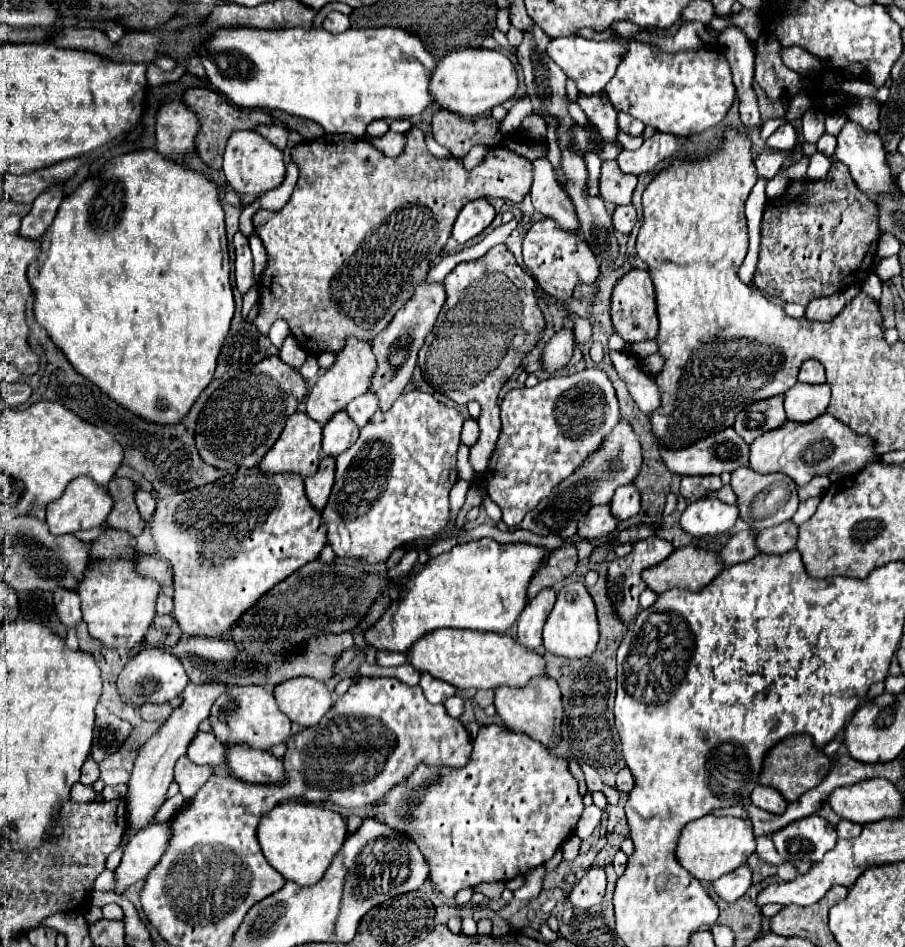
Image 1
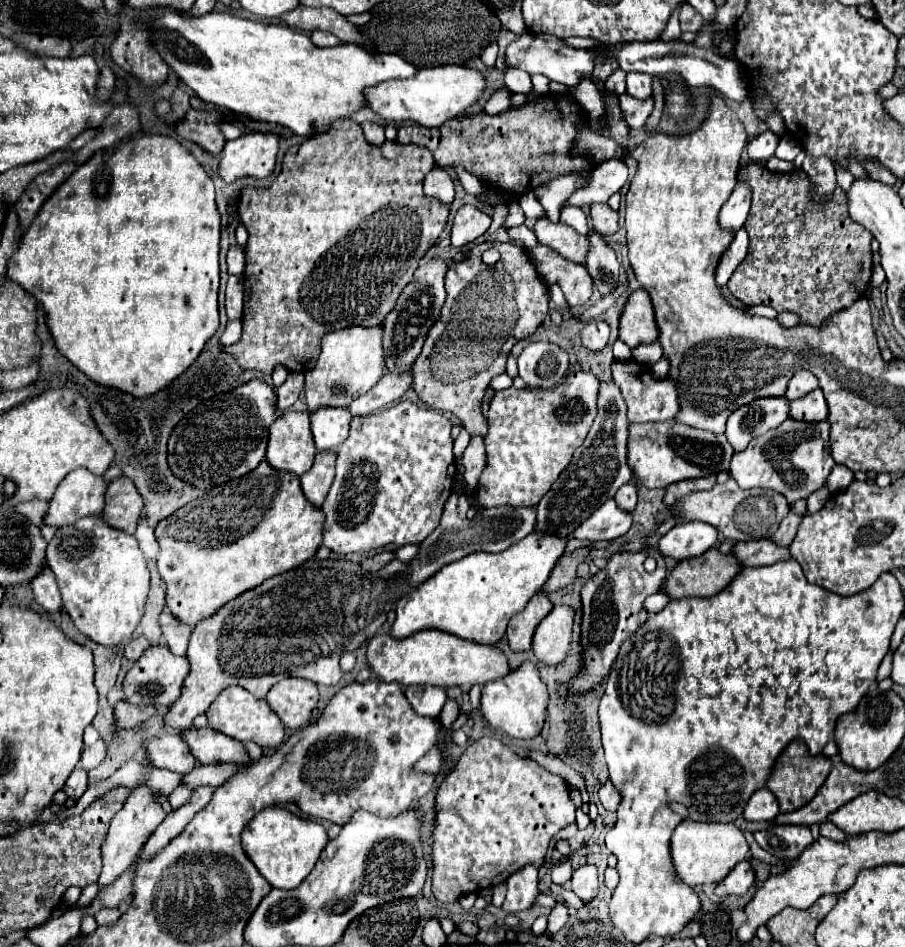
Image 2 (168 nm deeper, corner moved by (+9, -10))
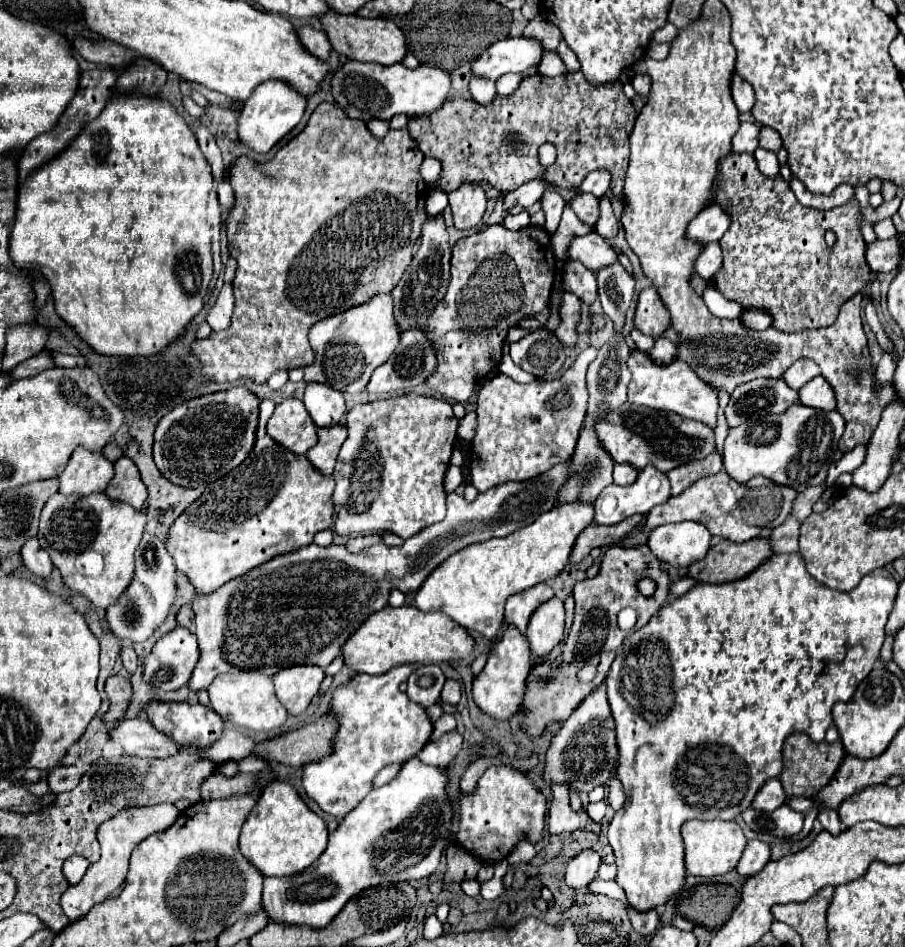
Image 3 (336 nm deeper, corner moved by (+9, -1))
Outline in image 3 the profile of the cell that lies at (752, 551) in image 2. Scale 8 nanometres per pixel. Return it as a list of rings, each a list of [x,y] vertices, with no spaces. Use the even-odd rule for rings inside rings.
[[[790,515],[786,523],[778,525],[772,531],[770,543],[774,553],[796,553],[798,551],[798,537],[800,537],[800,521]]]

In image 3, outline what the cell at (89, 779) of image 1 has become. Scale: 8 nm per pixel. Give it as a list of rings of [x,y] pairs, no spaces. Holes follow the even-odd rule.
[[[70,765],[70,767],[54,767],[48,773],[46,781],[52,793],[64,793],[64,791],[72,791],[78,785],[80,777],[82,777],[80,767]]]

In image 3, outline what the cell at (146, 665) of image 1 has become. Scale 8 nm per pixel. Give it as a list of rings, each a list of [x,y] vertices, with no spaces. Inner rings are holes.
[[[178,625],[174,631],[160,637],[146,657],[144,681],[164,691],[174,691],[188,683],[198,657],[200,649],[196,635]]]

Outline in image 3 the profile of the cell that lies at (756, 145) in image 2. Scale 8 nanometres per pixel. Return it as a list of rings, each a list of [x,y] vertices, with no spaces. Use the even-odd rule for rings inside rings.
[[[742,123],[738,133],[732,137],[732,151],[734,153],[754,153],[758,147],[758,133],[760,127],[754,123]]]

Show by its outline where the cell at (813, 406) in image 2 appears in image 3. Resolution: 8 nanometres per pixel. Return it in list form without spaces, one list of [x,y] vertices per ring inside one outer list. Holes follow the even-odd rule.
[[[818,375],[810,383],[806,383],[806,387],[800,389],[800,403],[814,409],[830,411],[836,409],[836,395],[830,383],[822,375]]]

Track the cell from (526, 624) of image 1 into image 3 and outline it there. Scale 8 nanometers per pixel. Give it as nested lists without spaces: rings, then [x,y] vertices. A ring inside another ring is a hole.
[[[538,583],[522,593],[512,595],[506,601],[506,623],[516,625],[524,633],[528,627],[530,615],[536,611],[538,605],[542,605],[550,597],[554,597],[554,591],[546,583]]]

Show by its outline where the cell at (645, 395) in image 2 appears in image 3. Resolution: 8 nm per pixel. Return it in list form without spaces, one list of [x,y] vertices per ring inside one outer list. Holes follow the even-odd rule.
[[[632,351],[628,359],[628,367],[632,371],[632,381],[628,387],[628,401],[634,405],[644,405],[650,409],[660,409],[660,411],[670,411],[678,413],[680,417],[700,421],[708,427],[716,427],[718,419],[718,389],[712,387],[710,383],[702,381],[686,361],[674,359],[670,365],[662,367],[656,365],[646,353],[642,351]]]

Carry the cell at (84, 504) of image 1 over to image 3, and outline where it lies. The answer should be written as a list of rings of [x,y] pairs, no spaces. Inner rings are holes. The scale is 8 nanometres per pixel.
[[[76,447],[66,469],[60,475],[60,491],[64,495],[102,493],[112,477],[114,467],[102,453]]]

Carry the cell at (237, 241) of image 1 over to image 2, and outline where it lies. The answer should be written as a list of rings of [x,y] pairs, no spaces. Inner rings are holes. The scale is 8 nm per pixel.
[[[228,276],[226,314],[228,314],[228,318],[242,318],[242,310],[244,310],[244,278]]]

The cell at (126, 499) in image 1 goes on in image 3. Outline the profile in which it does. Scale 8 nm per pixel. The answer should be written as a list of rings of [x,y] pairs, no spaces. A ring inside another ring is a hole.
[[[120,457],[114,463],[114,477],[106,487],[106,495],[110,495],[110,499],[118,499],[118,501],[126,501],[130,503],[134,509],[142,509],[148,491],[146,485],[140,479],[140,473],[134,465],[132,459],[128,457]]]

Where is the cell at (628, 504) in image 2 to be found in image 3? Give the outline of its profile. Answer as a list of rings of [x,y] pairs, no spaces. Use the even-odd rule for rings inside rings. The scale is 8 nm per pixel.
[[[616,463],[614,465],[614,483],[616,485],[632,485],[636,481],[638,469],[630,463]]]

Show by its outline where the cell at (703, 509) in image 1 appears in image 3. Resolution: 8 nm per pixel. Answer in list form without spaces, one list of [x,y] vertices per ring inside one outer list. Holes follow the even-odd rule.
[[[682,521],[682,523],[672,523],[672,525],[662,525],[654,531],[650,531],[648,537],[648,547],[650,551],[662,561],[668,563],[676,569],[688,569],[690,565],[694,565],[696,561],[702,561],[710,549],[710,531],[706,531],[706,527],[702,527],[700,523],[690,523],[690,521]]]

